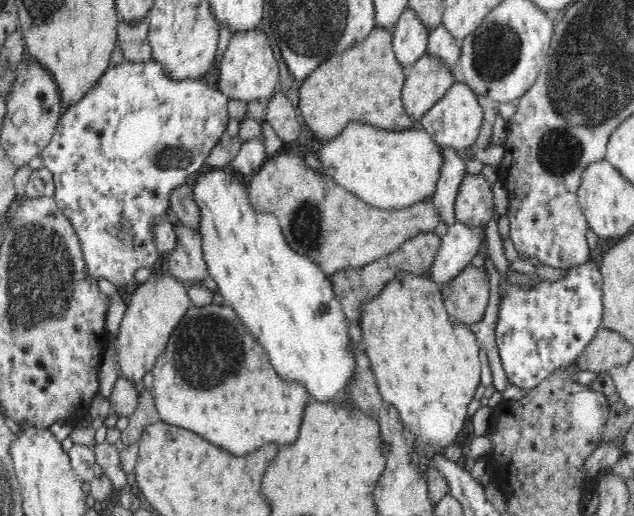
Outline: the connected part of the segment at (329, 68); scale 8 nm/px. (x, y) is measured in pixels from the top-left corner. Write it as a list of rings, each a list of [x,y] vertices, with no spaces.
[[[376,25],[359,45],[341,55],[333,55],[301,81],[299,116],[321,140],[335,139],[351,121],[389,131],[410,129],[414,119],[405,111],[402,102],[404,71],[392,48],[392,33]]]

